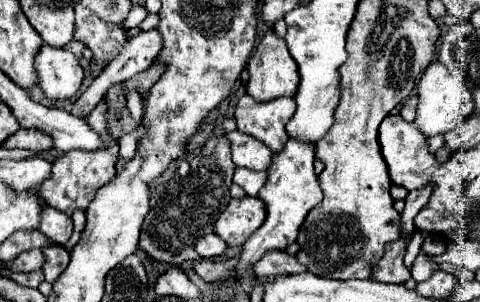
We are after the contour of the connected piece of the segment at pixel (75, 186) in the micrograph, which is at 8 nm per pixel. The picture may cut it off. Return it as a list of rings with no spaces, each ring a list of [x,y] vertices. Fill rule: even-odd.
[[[104,101],[86,117],[86,121],[92,125],[92,129],[96,129],[96,133],[104,133],[104,137],[108,137],[108,149],[98,149],[96,153],[84,153],[84,151],[72,151],[72,153],[66,153],[64,157],[60,157],[54,167],[52,167],[52,177],[48,181],[44,181],[44,185],[38,187],[38,197],[54,207],[54,209],[60,209],[62,213],[66,213],[68,217],[72,217],[72,213],[76,209],[82,209],[86,211],[90,201],[94,199],[96,191],[100,187],[104,187],[106,183],[110,183],[114,177],[116,177],[116,161],[118,161],[118,145],[112,145],[112,137],[106,129],[106,105]]]

